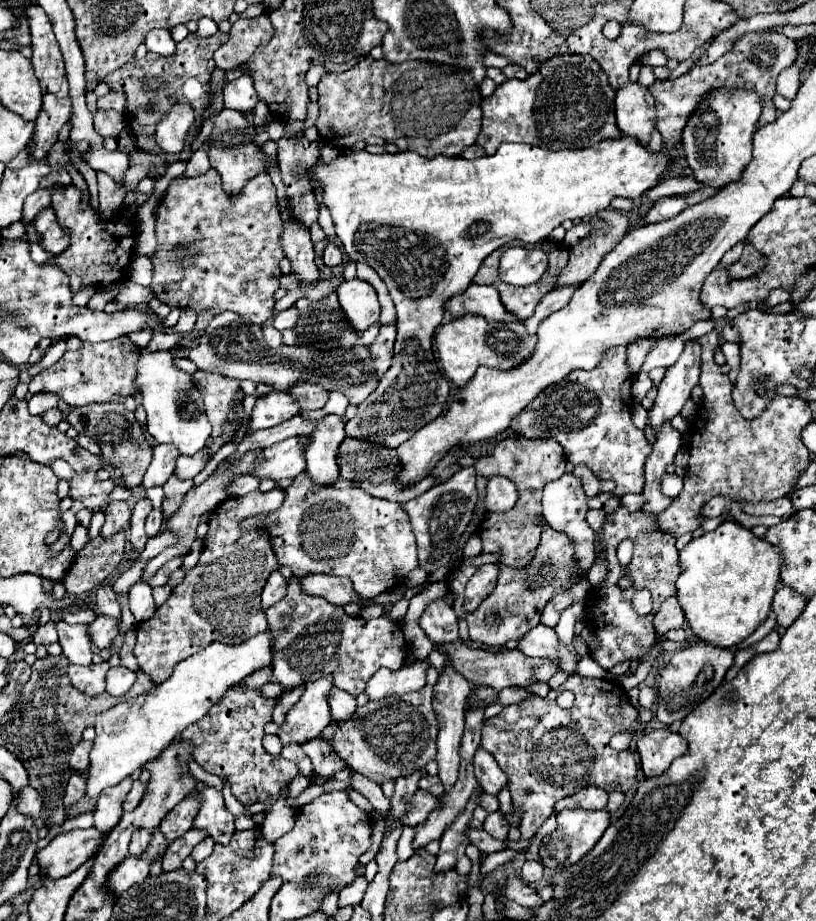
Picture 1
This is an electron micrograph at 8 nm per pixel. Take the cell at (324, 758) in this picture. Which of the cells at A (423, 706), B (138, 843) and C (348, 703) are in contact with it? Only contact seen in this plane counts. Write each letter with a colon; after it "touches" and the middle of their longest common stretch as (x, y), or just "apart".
A: touches (334, 750)
B: apart
C: apart

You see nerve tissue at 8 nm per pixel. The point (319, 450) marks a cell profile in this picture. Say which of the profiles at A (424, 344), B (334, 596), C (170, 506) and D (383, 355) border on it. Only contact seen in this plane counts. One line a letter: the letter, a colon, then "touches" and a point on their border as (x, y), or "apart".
A: touches (344, 430)
B: apart
C: apart
D: apart

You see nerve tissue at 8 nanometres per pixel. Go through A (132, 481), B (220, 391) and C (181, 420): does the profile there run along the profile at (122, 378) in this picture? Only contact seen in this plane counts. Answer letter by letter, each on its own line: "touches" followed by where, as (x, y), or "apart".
A: touches (98, 402)
B: apart
C: touches (136, 370)

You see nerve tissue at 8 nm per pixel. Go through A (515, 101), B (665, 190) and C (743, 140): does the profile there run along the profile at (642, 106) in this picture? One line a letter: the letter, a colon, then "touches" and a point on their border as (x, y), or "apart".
A: touches (614, 113)
B: apart
C: apart

